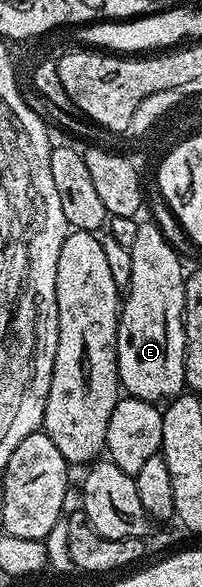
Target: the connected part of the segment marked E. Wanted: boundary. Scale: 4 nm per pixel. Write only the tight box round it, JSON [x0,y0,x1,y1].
[115,221,185,402]

